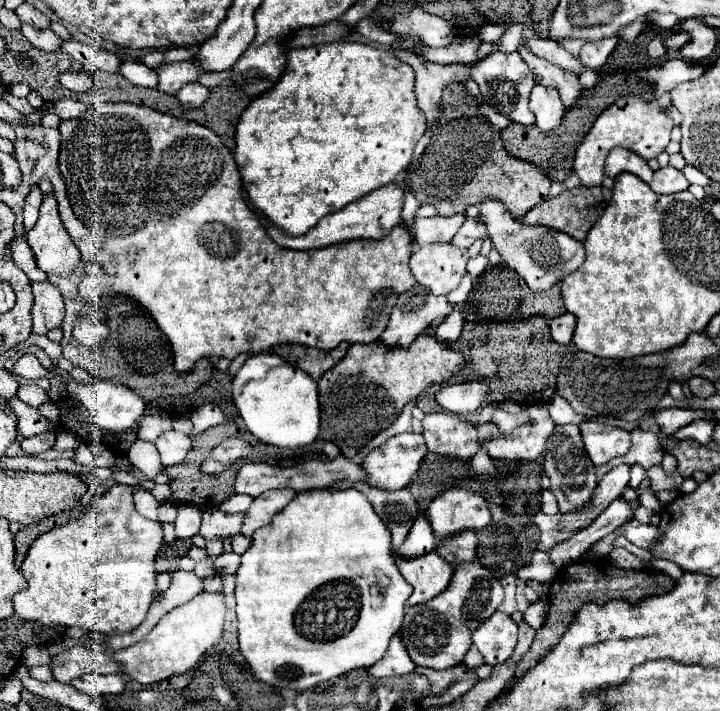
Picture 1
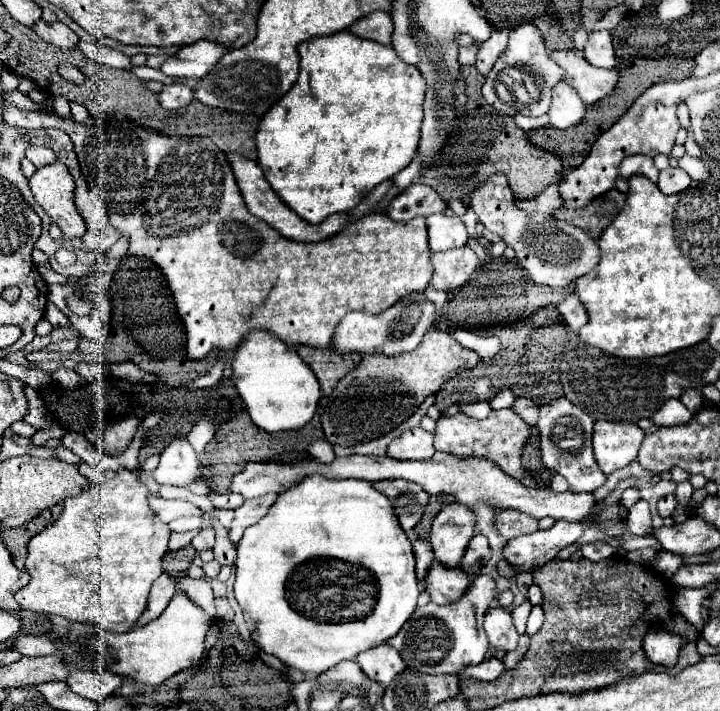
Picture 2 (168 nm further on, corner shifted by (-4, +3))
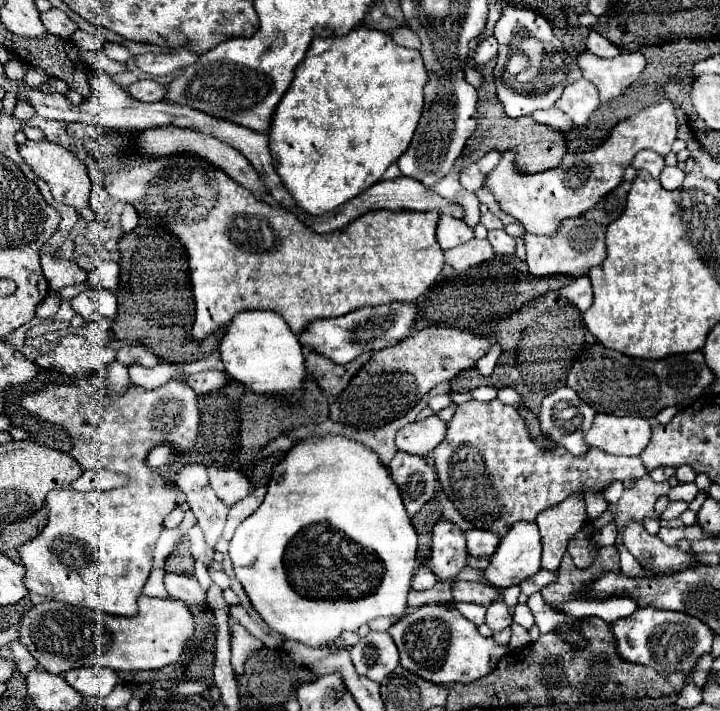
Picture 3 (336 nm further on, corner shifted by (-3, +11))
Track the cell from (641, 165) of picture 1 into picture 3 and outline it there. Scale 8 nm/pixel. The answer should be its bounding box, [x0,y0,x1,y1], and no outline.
[631,151,665,179]

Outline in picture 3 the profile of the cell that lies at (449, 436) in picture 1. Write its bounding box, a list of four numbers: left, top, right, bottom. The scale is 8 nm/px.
[433,399,647,537]

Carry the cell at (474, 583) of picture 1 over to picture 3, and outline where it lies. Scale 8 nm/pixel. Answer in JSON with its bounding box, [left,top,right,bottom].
[389,603,509,683]

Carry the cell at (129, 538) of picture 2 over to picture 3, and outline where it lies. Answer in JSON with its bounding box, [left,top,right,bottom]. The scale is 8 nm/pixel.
[19,371,199,617]

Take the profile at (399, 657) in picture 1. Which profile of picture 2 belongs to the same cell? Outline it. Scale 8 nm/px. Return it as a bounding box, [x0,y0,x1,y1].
[356,643,406,687]

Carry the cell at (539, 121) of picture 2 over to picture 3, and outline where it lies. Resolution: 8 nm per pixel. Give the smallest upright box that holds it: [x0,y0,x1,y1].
[531,107,573,131]

